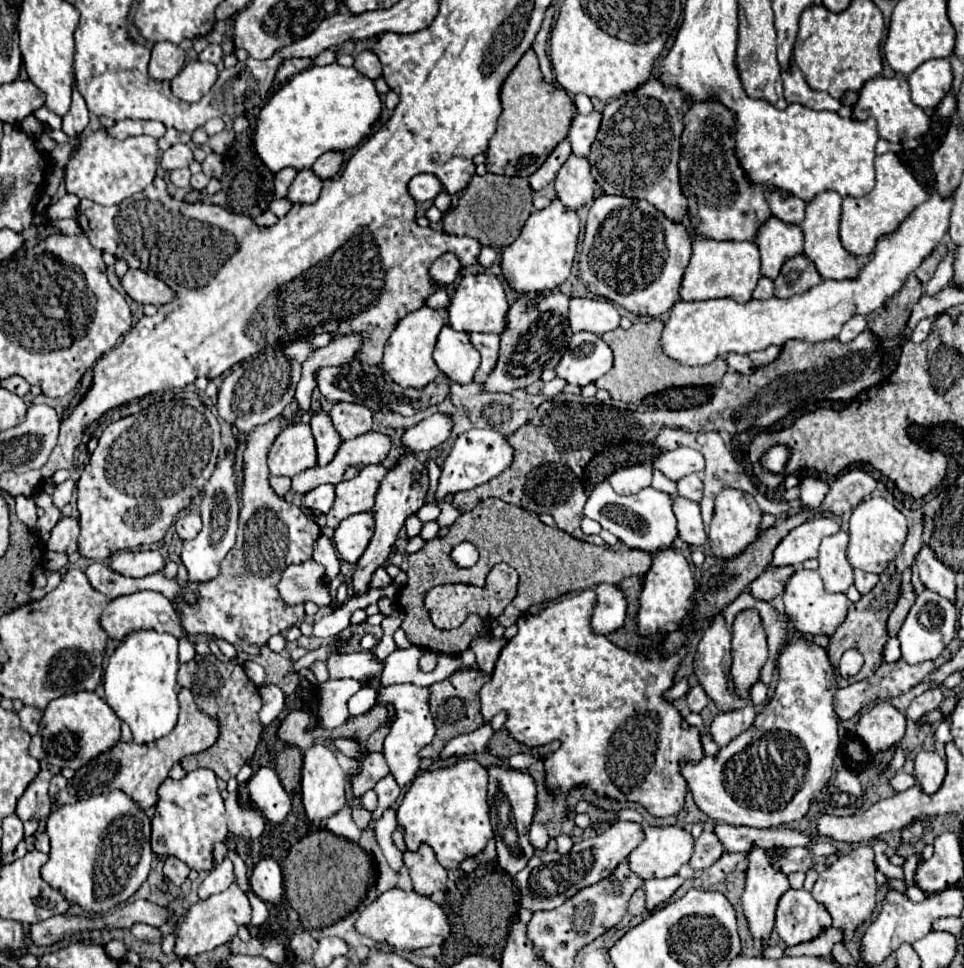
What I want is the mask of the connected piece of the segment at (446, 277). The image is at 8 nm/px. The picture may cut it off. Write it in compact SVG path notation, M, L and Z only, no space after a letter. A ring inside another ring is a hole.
M443 254L443 256L437 258L437 260L433 262L433 266L429 268L429 276L431 276L431 280L433 280L435 284L439 284L439 286L449 286L449 284L453 284L453 280L457 278L459 268L461 268L461 264L459 264L459 260L455 258L455 254Z

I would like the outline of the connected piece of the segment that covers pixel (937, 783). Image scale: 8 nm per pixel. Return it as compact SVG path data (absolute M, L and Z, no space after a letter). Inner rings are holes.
M923 750L915 756L915 778L925 794L935 794L941 788L945 774L947 774L945 762L935 752Z

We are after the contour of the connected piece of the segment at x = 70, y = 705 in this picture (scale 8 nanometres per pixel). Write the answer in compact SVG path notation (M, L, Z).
M81 690L49 702L41 720L41 736L43 736L43 750L47 754L49 764L57 768L79 770L97 754L109 750L119 742L121 720L113 712L113 708L95 692Z

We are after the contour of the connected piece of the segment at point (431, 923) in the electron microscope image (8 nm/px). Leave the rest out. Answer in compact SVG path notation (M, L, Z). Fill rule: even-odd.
M401 888L387 890L375 902L367 904L361 910L355 928L375 942L387 942L395 950L419 950L433 944L443 944L451 934L451 924L439 904L435 904L429 896L417 894L415 890L405 892Z

